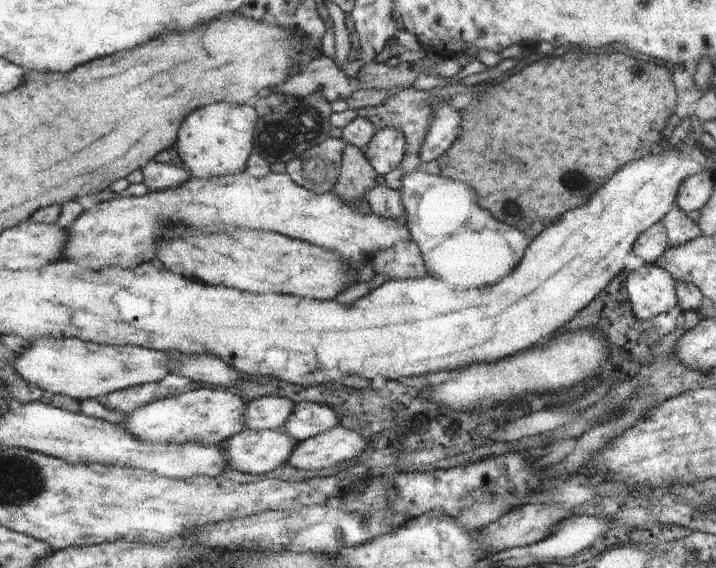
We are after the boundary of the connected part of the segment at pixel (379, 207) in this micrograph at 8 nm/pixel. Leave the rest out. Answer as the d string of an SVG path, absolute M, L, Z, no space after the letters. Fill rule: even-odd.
M376 185L366 196L371 213L385 219L404 219L405 208L401 201L400 190L386 185Z

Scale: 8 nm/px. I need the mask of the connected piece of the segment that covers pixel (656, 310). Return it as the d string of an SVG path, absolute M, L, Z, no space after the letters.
M639 263L627 276L627 293L634 314L643 321L654 319L678 304L676 280L667 269Z

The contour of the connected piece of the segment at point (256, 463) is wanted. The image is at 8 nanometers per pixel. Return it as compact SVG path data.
M247 429L220 446L226 449L228 466L248 474L266 474L287 462L295 444L281 429Z

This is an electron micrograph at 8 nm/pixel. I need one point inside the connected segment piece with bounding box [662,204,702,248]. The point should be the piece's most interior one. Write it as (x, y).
(680, 229)

